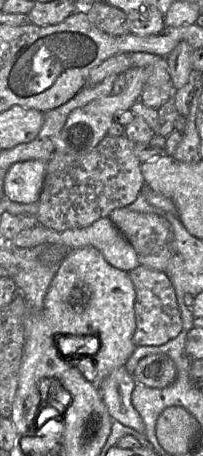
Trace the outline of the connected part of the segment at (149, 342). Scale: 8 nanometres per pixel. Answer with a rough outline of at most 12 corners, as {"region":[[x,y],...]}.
{"region":[[139,265],[135,287],[138,346],[160,346],[183,330],[165,272]]}

